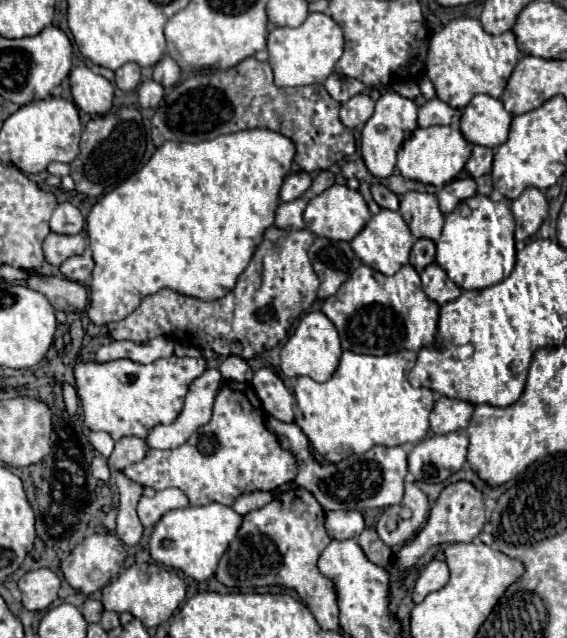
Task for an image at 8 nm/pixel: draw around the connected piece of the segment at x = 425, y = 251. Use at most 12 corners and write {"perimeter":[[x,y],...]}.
{"perimeter":[[418,239],[410,263],[420,273],[434,261],[436,245]]}

